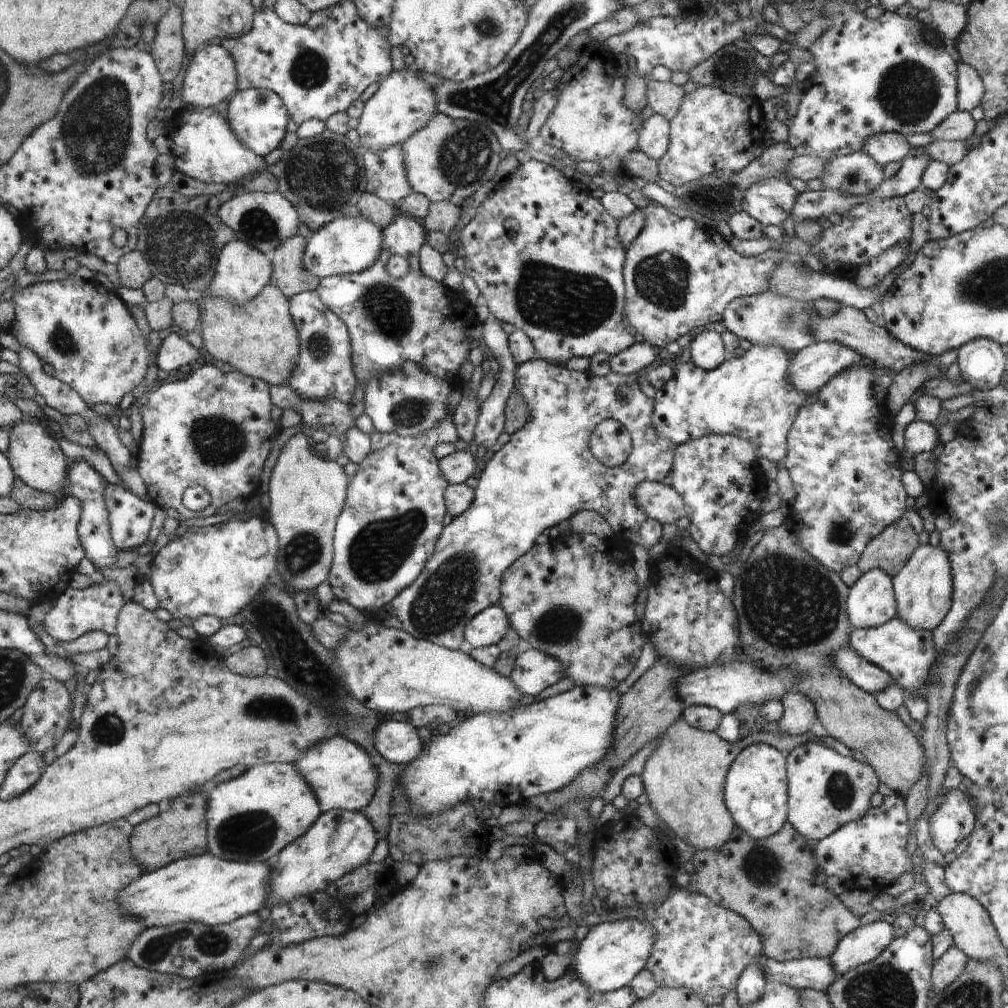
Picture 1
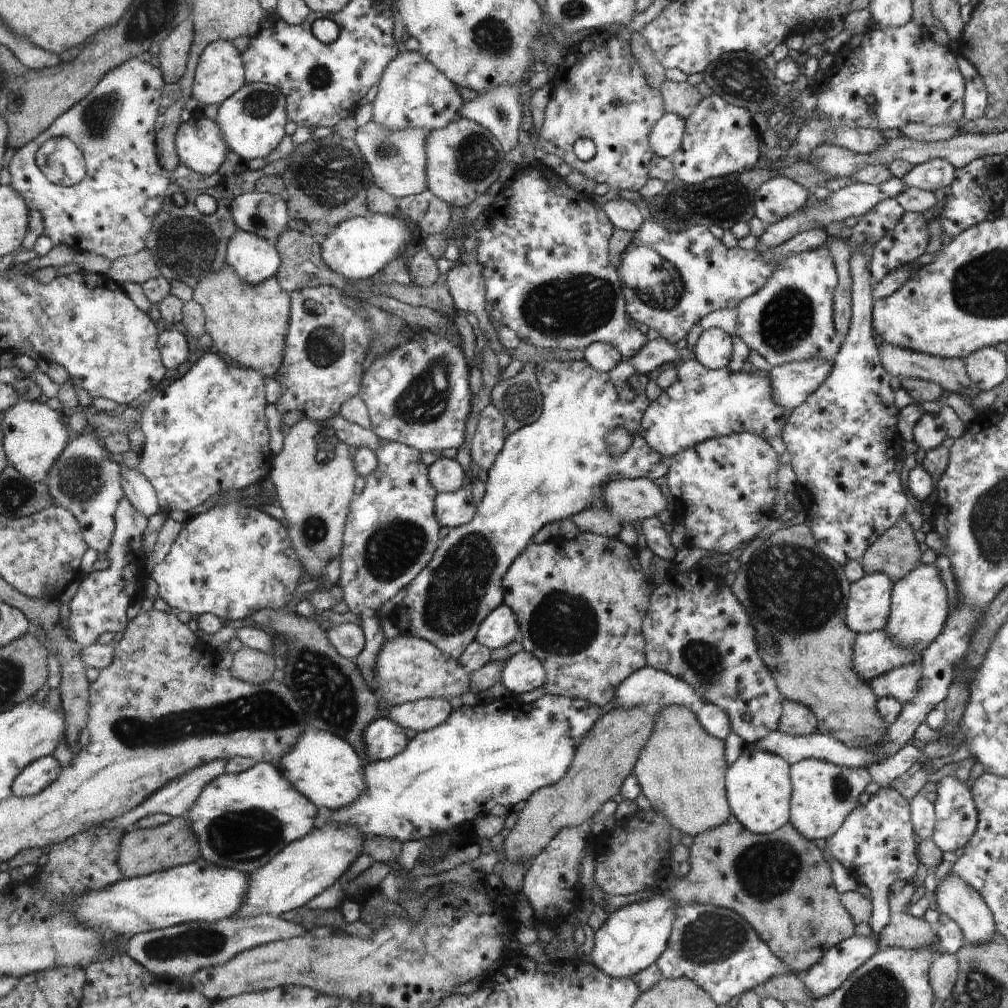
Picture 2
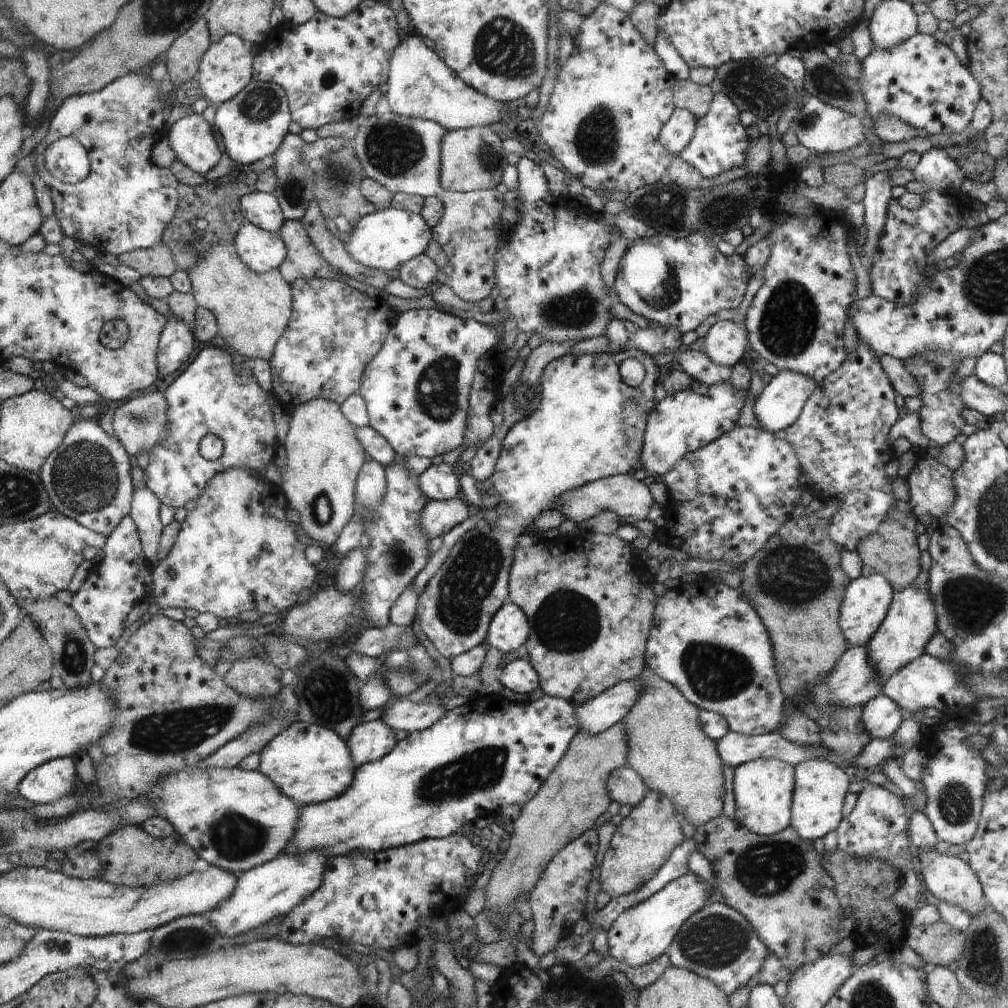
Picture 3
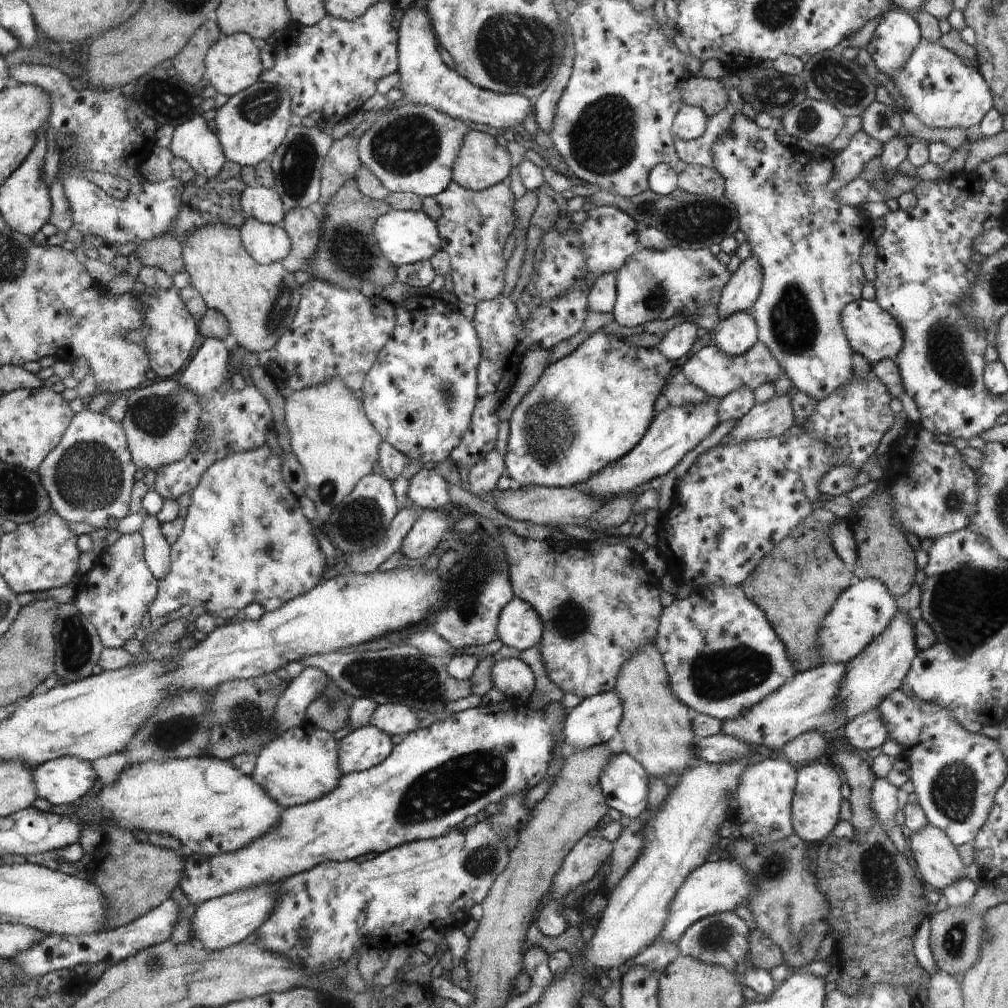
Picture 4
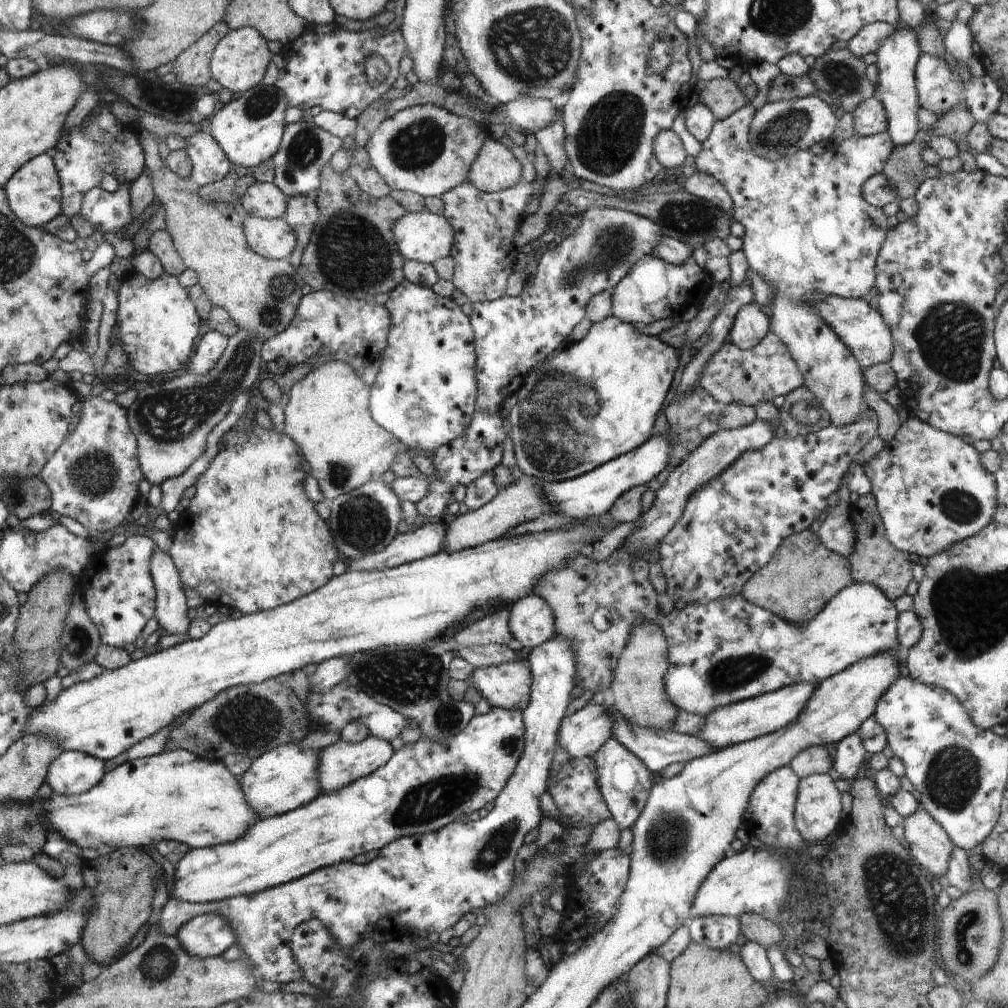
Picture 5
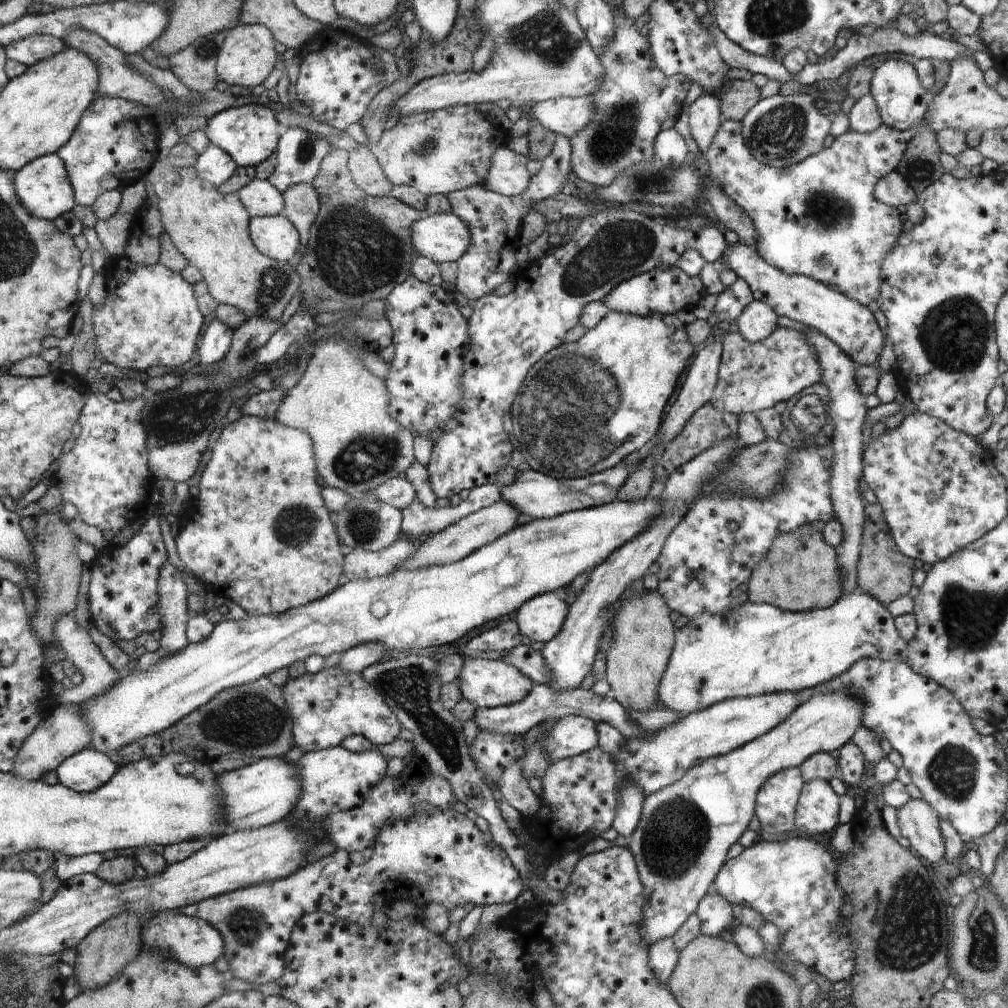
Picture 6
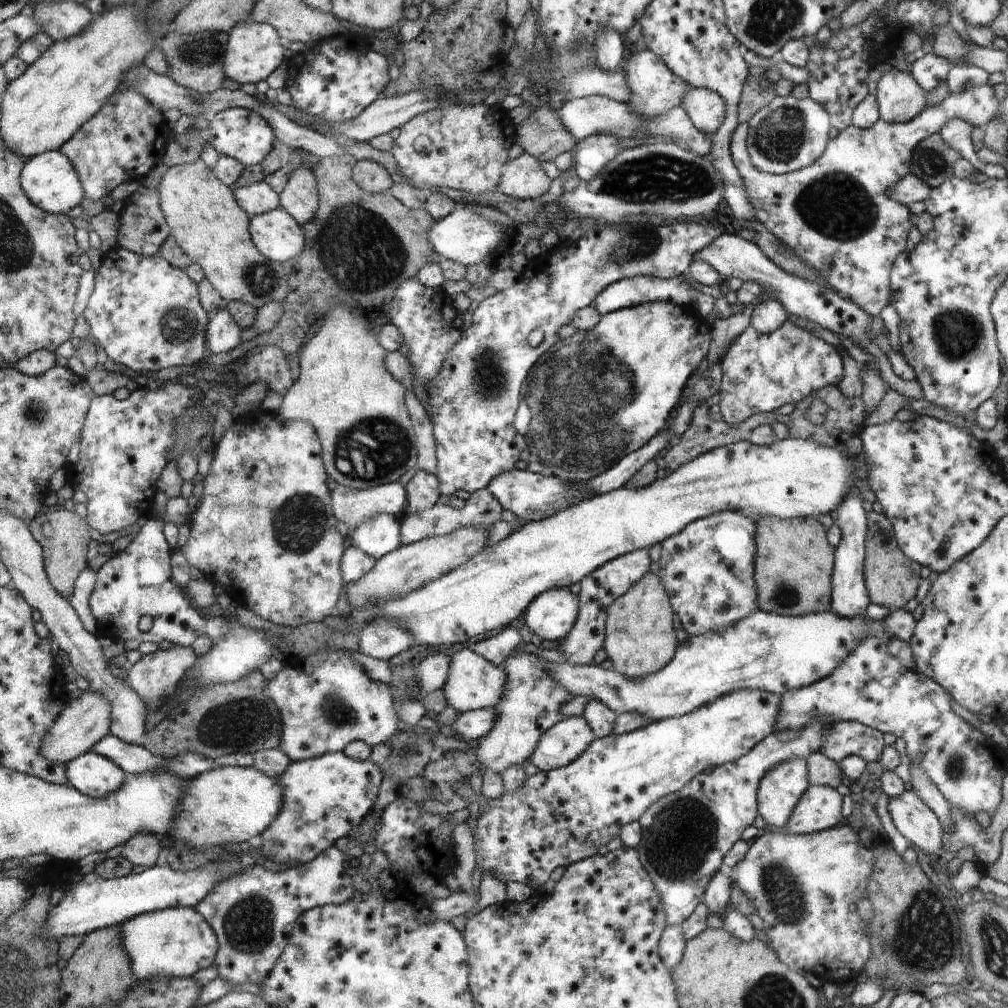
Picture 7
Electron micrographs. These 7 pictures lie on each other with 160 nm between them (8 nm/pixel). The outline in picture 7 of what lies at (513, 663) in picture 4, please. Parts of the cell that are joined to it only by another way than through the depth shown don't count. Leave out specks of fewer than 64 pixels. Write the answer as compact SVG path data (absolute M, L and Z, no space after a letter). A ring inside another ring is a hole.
M467 647L451 657L448 678L444 683L443 691L447 704L456 712L463 713L474 709L494 708L500 704L500 700L506 693L507 682L508 676L504 666L492 664Z

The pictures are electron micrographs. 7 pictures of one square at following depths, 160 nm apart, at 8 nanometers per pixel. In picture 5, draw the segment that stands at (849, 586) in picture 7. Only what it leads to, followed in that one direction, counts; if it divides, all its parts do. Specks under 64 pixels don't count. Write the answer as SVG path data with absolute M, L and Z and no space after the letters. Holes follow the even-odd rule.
M747 103L731 116L717 119L695 163L701 172L716 178L726 188L732 200L731 218L744 227L741 250L750 265L749 271L774 286L774 301L767 309L772 314L769 332L776 334L789 348L798 370L805 376L804 386L828 412L831 425L849 426L861 419L861 415L869 409L863 399L864 369L850 348L845 346L841 336L822 319L811 299L814 294L862 299L874 286L874 278L877 278L877 272L874 272L876 256L880 256L884 238L888 236L882 224L884 210L862 198L862 184L885 169L894 150L893 140L887 131L866 137L853 135L838 146L831 143L822 156L808 150L798 150L794 154L771 158L758 155L753 150L750 133L756 114L754 106Z

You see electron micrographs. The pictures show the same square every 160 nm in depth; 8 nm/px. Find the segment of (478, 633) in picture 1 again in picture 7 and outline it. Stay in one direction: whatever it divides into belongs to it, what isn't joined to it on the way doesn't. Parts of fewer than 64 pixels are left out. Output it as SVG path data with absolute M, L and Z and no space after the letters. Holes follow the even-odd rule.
M570 587L542 593L526 609L526 625L546 640L562 641L580 616L580 598Z

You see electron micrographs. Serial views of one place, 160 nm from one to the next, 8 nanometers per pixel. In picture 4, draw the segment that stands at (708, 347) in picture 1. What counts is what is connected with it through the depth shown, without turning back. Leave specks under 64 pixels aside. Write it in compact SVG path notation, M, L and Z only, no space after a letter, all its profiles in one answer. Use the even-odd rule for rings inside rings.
M738 311L720 321L714 329L715 346L732 356L744 355L759 340L751 312Z

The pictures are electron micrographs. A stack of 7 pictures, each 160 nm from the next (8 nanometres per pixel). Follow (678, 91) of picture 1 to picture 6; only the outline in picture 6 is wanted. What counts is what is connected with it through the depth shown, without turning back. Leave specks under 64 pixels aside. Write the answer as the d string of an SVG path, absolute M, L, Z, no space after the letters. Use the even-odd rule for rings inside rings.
M730 80L722 94L717 97L721 102L721 115L723 119L740 120L753 108L760 99L761 90L752 80Z

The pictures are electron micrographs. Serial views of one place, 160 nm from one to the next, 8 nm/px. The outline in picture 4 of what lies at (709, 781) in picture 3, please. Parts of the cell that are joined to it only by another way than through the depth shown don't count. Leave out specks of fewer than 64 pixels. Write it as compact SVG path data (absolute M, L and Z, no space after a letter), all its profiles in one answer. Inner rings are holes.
M653 640L626 662L616 691L623 702L623 717L618 730L624 739L625 751L645 768L650 777L682 774L688 766L698 764L692 725L694 713L674 696L665 661Z

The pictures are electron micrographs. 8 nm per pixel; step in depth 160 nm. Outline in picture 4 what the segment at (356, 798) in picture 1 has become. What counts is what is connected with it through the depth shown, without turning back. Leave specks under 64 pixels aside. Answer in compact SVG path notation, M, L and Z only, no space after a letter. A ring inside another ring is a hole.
M307 723L289 728L257 751L255 769L250 778L284 809L316 801L332 793L342 778L339 750L340 741L330 731Z

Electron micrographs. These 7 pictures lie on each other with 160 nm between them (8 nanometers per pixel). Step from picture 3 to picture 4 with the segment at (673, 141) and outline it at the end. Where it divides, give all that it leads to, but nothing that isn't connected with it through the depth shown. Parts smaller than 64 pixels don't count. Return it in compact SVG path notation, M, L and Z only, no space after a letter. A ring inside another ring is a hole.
M683 104L673 122L674 142L689 142L701 137L709 125L709 117L700 107Z

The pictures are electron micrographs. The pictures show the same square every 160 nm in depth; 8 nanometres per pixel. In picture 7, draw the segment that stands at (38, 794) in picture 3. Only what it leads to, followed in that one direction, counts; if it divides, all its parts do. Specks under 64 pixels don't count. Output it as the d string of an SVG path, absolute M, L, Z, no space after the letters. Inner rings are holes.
M94 749L74 758L67 766L68 784L92 798L116 793L126 777L126 772L117 763L98 754Z

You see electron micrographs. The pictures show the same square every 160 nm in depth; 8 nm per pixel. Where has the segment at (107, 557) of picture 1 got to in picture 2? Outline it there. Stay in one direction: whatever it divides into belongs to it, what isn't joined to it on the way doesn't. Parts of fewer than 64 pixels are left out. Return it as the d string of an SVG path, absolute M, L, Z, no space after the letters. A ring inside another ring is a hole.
M96 431L77 433L73 440L69 442L69 445L66 446L57 462L54 462L54 466L48 474L48 480L45 482L53 500L56 500L58 505L65 507L66 510L69 510L78 518L89 548L99 553L107 552L111 545L113 533L116 532L117 506L120 504L121 498L125 496L121 478L123 466L110 459L110 452L106 450L101 440L102 436Z

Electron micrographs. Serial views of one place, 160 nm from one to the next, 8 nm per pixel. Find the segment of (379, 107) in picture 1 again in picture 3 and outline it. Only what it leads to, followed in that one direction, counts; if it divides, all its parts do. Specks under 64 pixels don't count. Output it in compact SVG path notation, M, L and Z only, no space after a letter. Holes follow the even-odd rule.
M410 34L402 40L389 62L388 92L390 111L405 117L418 117L441 124L446 131L470 127L490 127L506 119L513 109L506 103L482 94L465 83L422 39Z

